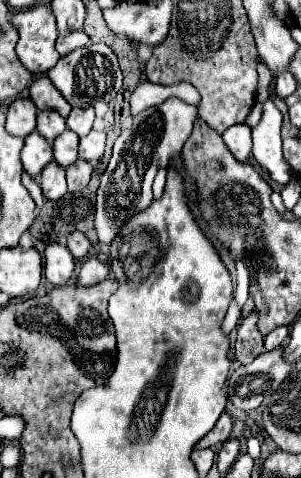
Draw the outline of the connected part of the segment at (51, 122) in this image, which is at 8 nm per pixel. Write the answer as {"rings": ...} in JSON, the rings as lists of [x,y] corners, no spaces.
{"rings":[[[40,111],[36,129],[40,135],[44,135],[44,139],[54,141],[66,129],[66,119],[56,115],[56,111]]]}

